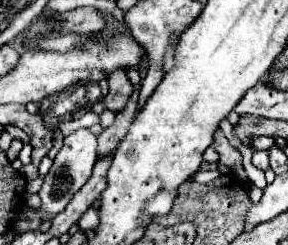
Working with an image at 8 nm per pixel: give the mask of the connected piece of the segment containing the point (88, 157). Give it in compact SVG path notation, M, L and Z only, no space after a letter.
M81 128L81 130L73 132L71 136L67 136L65 138L65 146L55 156L55 162L53 162L53 166L51 166L49 174L45 176L43 186L39 190L41 208L29 208L29 212L25 214L25 218L31 220L33 214L49 214L49 216L59 214L71 202L71 198L75 196L75 192L81 190L81 186L89 180L95 162L97 162L97 136L95 134L91 134L89 130Z

